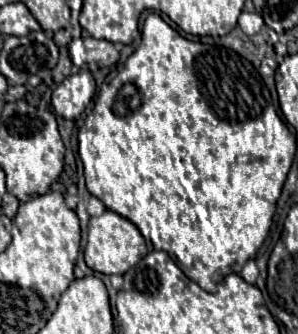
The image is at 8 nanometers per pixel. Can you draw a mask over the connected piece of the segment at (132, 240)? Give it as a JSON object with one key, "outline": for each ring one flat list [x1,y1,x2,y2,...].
{"outline":[[105,211,101,217,90,218,85,263,93,271,103,273,103,275,123,275,131,267,135,267,135,263,139,263,139,259,143,255,147,255,145,239,131,221,127,221,125,217,121,217,113,211]]}

